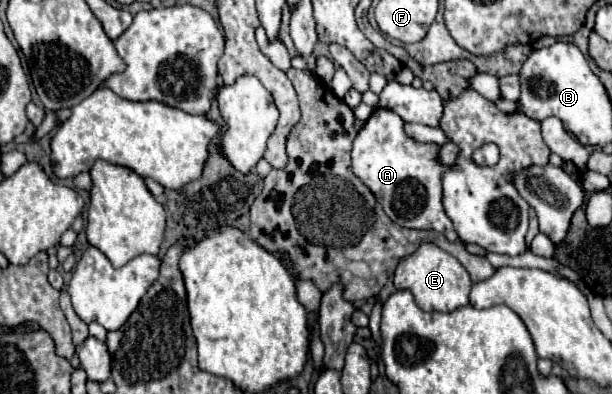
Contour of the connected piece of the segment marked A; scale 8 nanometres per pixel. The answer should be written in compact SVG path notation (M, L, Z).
M378 108L354 140L352 170L372 190L392 222L412 230L434 230L454 242L458 240L458 236L440 200L440 178L448 166L438 162L438 150L438 144L418 144L410 136L406 136L402 128L402 118L394 112Z

